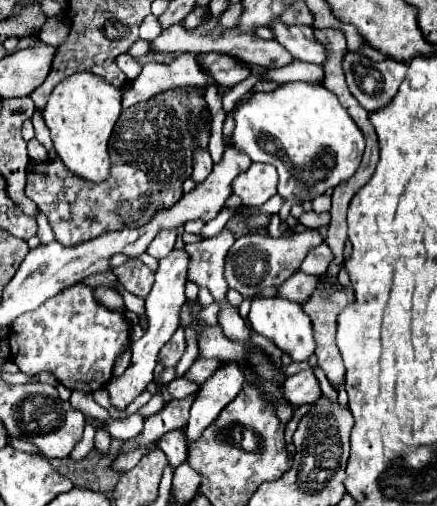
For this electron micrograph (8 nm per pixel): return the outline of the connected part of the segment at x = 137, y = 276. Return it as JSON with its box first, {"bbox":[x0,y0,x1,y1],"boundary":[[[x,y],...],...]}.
{"bbox":[112,259,154,297],"boundary":[[[130,259],[120,267],[114,267],[112,273],[116,275],[116,279],[122,283],[122,287],[138,297],[146,297],[150,293],[152,281],[150,275],[154,279],[154,271],[150,271],[150,267],[146,267],[140,259]]]}

